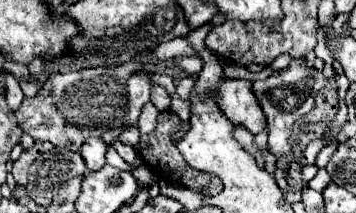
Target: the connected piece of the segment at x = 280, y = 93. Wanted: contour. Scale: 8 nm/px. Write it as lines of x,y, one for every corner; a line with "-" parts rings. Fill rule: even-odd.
292,58
290,66
286,70
274,72
272,76
264,78
264,80
256,80
254,82
254,94
258,96
266,120
268,120
268,142
270,142
270,152
274,156
284,156
290,154
290,144
288,138
292,134
292,124
308,114
314,108
314,96
318,90
322,90
328,84
328,78
316,70
306,58

